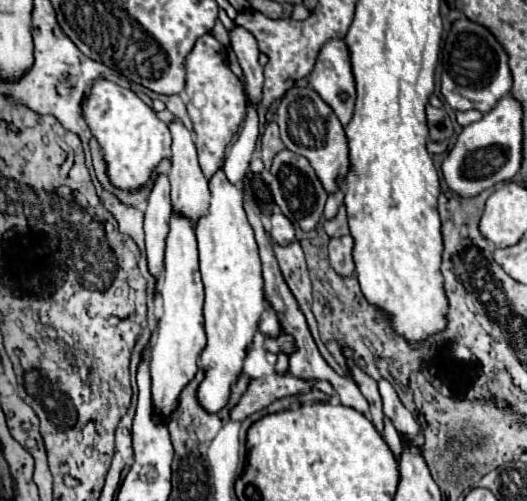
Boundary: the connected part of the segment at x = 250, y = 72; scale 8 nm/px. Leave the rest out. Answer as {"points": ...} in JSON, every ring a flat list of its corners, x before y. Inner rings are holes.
{"points":[[234,26,230,30,230,40,232,40,232,50,238,56,238,62,244,70,246,76,246,96,252,104,258,104,262,98,262,66,258,64,258,44,254,42,254,36,248,30,242,30,242,26]]}

